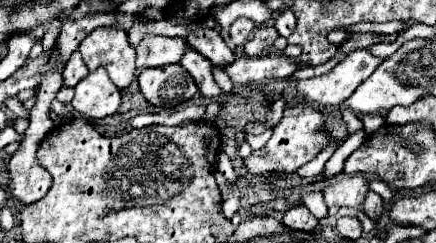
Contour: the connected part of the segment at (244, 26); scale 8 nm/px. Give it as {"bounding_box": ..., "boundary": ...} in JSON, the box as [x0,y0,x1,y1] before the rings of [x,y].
{"bounding_box":[230,17,258,45],"boundary":[[[240,17],[240,19],[236,19],[236,21],[232,23],[232,27],[230,27],[230,37],[232,37],[232,41],[234,41],[236,45],[244,45],[244,43],[248,41],[250,33],[252,33],[256,27],[258,27],[258,25],[256,25],[254,21],[250,21],[250,19],[246,19],[246,17]]]}

